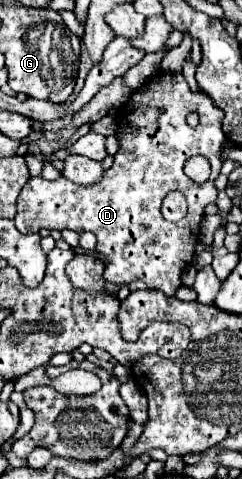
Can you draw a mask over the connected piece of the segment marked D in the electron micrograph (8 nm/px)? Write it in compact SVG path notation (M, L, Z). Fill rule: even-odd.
M160 71L160 75L154 75L146 87L134 91L130 101L118 109L116 137L120 149L114 155L114 165L104 173L104 181L100 181L100 185L82 187L72 185L66 177L58 181L30 177L16 201L16 229L20 233L38 233L42 229L90 231L98 239L96 251L110 263L104 269L106 281L120 285L144 281L148 289L172 297L182 285L182 271L194 261L204 207L218 197L214 181L220 175L220 151L226 139L222 119L224 111L218 109L206 93L192 93L182 73ZM190 111L200 115L198 127L186 125ZM194 155L206 157L212 165L206 183L196 183L184 175L184 163ZM172 189L182 191L188 201L188 215L178 223L166 221L160 213L160 203Z

